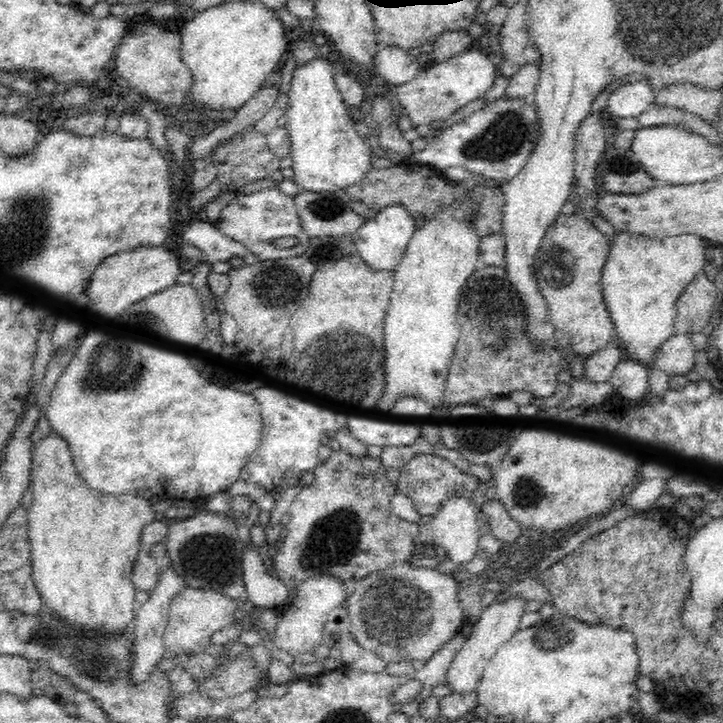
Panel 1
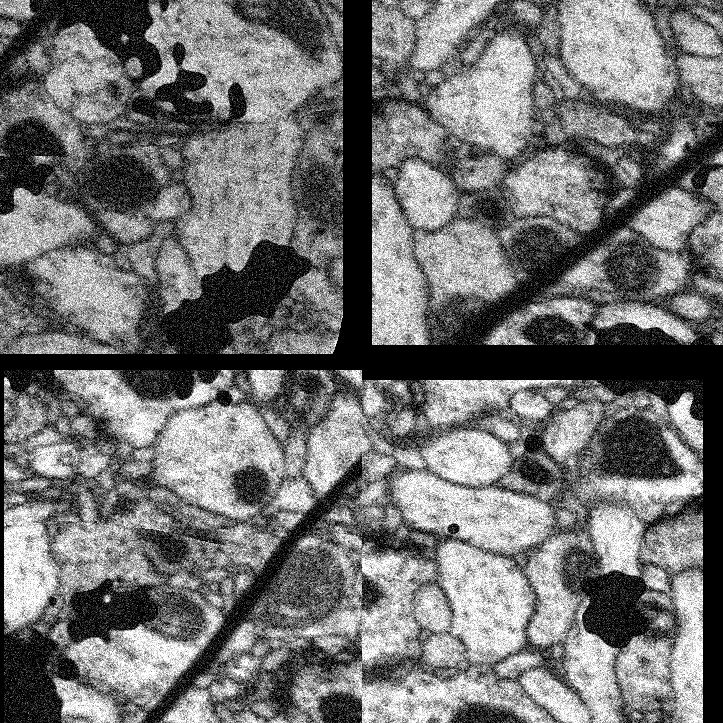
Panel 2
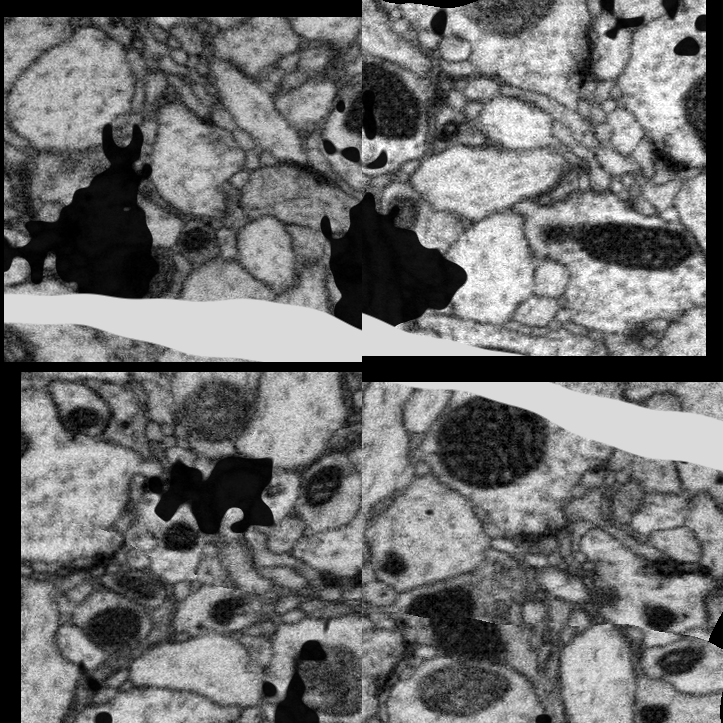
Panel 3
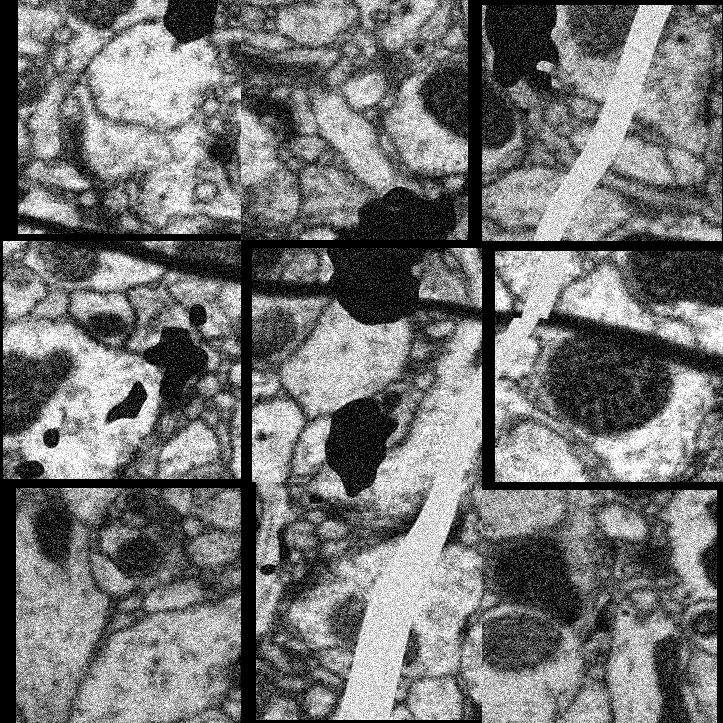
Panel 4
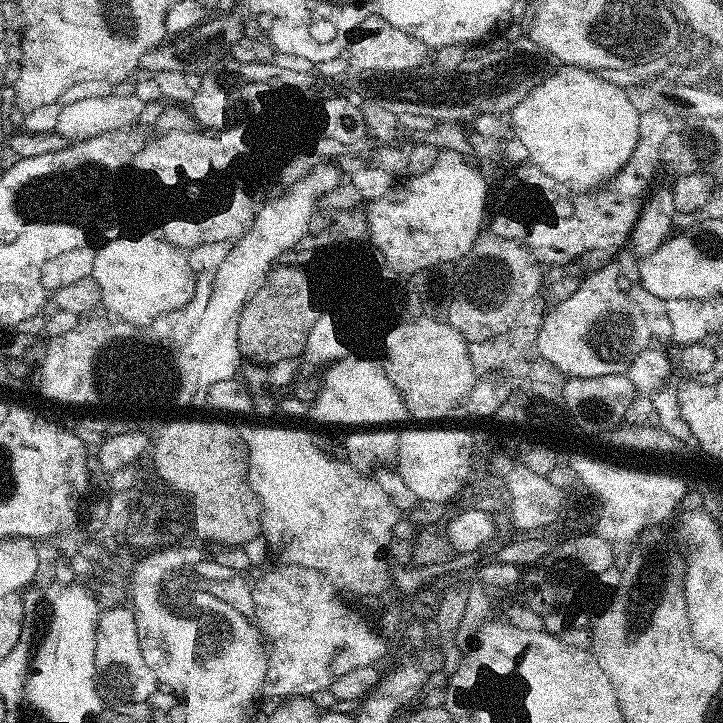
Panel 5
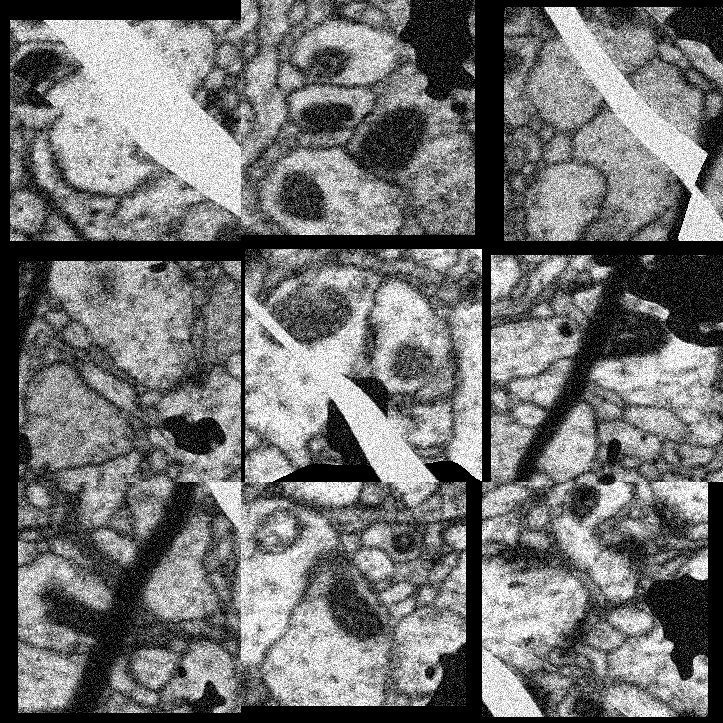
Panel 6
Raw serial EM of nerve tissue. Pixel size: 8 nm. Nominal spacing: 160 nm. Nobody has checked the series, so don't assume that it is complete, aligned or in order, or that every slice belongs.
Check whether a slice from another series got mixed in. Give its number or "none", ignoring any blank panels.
none

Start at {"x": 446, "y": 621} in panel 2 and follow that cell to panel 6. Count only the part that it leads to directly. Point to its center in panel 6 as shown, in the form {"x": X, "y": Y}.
{"x": 660, "y": 421}

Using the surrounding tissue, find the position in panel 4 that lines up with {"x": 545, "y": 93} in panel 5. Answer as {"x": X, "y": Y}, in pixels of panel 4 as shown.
{"x": 183, "y": 58}

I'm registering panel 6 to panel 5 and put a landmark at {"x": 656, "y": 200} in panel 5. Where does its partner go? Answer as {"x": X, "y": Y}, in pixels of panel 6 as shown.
{"x": 45, "y": 193}

